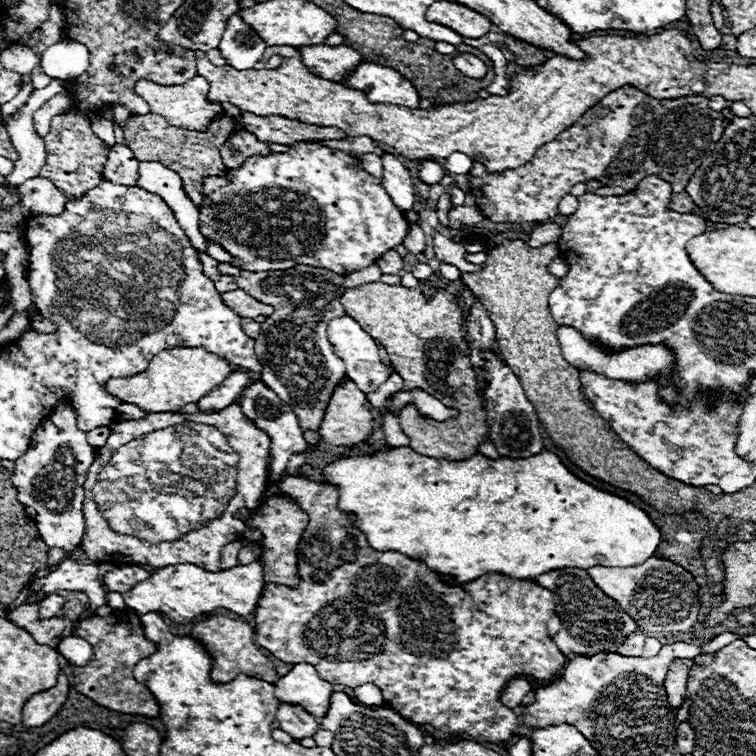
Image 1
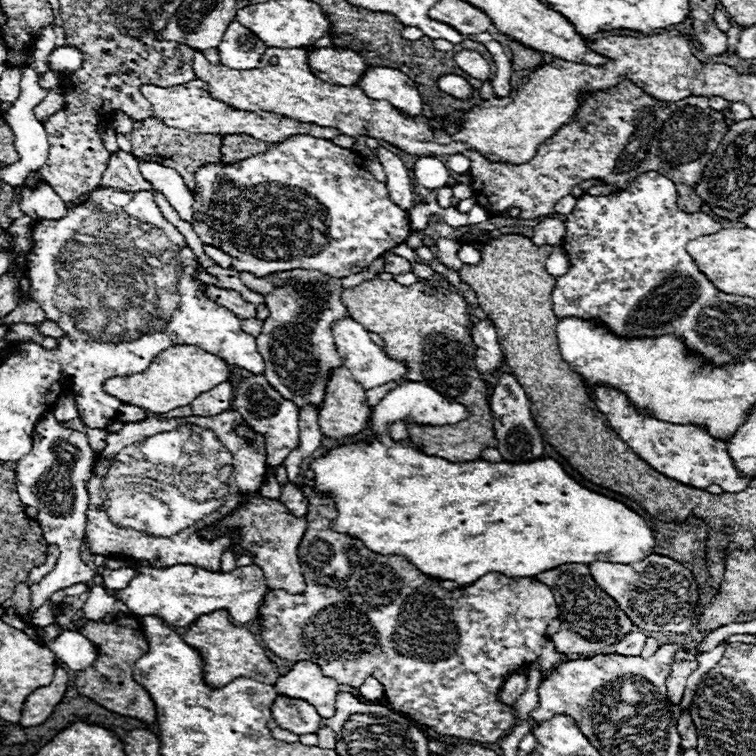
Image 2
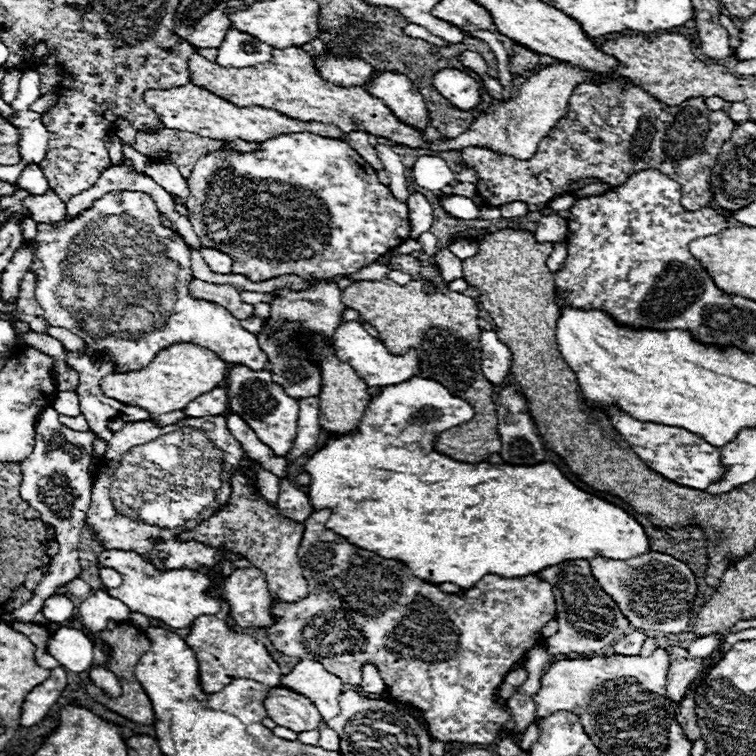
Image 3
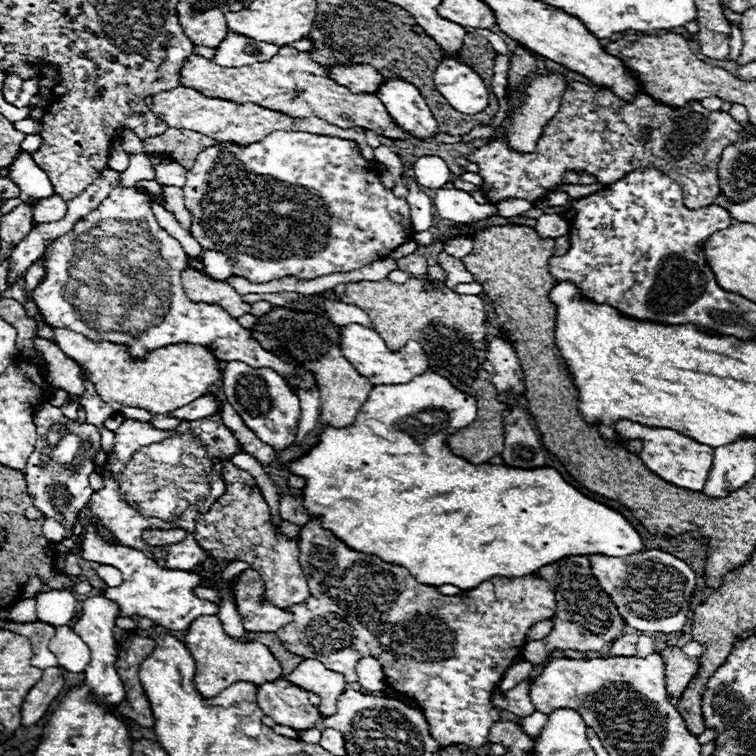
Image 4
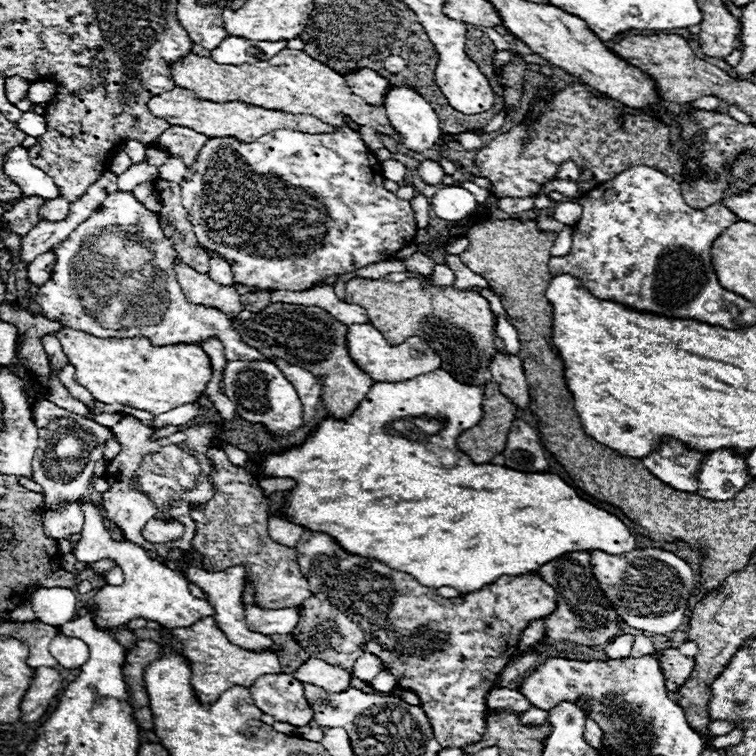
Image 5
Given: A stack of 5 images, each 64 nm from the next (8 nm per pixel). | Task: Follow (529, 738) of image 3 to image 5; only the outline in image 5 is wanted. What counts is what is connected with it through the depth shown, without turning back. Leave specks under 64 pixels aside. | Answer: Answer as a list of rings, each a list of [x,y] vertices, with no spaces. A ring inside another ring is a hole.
[[[530,708],[528,712],[520,714],[520,724],[528,724],[528,726],[540,726],[544,724],[548,718],[548,712],[542,712],[540,708]]]

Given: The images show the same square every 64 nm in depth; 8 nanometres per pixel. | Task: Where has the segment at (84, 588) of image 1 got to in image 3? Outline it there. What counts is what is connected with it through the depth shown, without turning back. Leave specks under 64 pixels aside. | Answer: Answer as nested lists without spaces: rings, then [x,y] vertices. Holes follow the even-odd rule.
[[[44,408],[42,412],[40,412],[40,416],[38,416],[38,422],[36,422],[36,444],[34,444],[34,450],[32,450],[32,454],[26,458],[26,460],[22,460],[20,462],[20,472],[22,472],[22,484],[20,484],[20,496],[22,496],[22,500],[24,502],[28,502],[32,508],[36,508],[38,512],[40,512],[40,518],[42,518],[42,522],[46,524],[46,526],[52,526],[54,528],[54,540],[60,544],[60,552],[54,556],[54,560],[52,560],[52,566],[50,566],[50,572],[46,574],[48,578],[54,578],[52,580],[52,586],[62,586],[62,582],[72,582],[74,578],[78,578],[80,574],[82,574],[82,566],[80,566],[80,562],[78,562],[78,544],[80,544],[80,530],[84,528],[84,520],[86,520],[86,510],[88,510],[88,506],[90,506],[90,488],[92,488],[92,470],[90,470],[90,466],[94,464],[94,446],[92,446],[92,442],[94,442],[94,434],[92,432],[76,432],[76,430],[70,430],[70,428],[66,428],[66,426],[62,426],[60,422],[58,422],[58,412],[54,410],[54,408]],[[94,590],[94,594],[90,594],[90,600],[84,600],[80,606],[80,618],[84,624],[84,632],[94,632],[102,630],[108,626],[108,620],[128,620],[130,618],[130,608],[126,608],[126,604],[122,604],[120,600],[114,600],[112,596],[108,596],[106,590]]]

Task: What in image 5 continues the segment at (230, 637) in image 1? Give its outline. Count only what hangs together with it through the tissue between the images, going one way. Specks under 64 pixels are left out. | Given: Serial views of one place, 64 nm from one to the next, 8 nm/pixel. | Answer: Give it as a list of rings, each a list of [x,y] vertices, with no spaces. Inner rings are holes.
[[[206,616],[204,620],[196,620],[190,628],[172,630],[172,636],[178,642],[180,650],[184,652],[184,656],[192,664],[190,684],[194,686],[194,694],[198,696],[198,700],[204,704],[214,702],[230,686],[236,686],[236,684],[252,686],[264,674],[280,674],[282,672],[278,656],[274,652],[270,652],[270,650],[254,652],[254,650],[244,650],[244,648],[232,644],[222,634],[222,630],[214,622],[214,618],[210,618],[210,616]]]

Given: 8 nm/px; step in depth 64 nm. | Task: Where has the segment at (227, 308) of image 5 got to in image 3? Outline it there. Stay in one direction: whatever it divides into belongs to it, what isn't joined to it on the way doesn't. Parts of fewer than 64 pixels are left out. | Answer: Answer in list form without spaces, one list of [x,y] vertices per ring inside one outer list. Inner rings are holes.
[[[192,280],[190,284],[190,292],[194,298],[202,298],[202,300],[210,300],[216,302],[220,306],[224,306],[226,310],[232,312],[232,316],[238,316],[238,320],[250,318],[254,316],[254,306],[246,304],[240,300],[240,294],[234,286],[228,284],[208,284],[202,280]]]

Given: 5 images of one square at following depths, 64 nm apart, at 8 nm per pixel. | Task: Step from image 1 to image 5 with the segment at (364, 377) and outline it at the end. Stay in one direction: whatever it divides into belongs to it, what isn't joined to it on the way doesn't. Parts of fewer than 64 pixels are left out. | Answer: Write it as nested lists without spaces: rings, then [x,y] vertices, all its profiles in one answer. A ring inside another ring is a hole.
[[[370,324],[348,326],[346,348],[348,348],[348,354],[354,356],[354,362],[358,364],[358,368],[362,368],[374,382],[388,382],[388,380],[390,382],[402,382],[402,380],[410,380],[414,376],[434,372],[440,368],[438,354],[424,340],[410,336],[404,344],[390,346],[386,342],[386,338]]]

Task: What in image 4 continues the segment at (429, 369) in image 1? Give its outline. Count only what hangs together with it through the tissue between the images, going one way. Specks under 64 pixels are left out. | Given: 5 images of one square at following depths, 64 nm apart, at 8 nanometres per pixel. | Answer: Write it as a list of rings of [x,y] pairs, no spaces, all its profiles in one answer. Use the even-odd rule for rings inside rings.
[[[410,278],[404,284],[396,284],[390,280],[380,280],[380,282],[350,282],[346,284],[346,292],[340,298],[344,304],[354,304],[358,308],[362,308],[372,324],[374,330],[382,336],[382,340],[386,340],[386,346],[390,346],[392,350],[400,350],[404,348],[410,340],[418,342],[424,350],[426,356],[432,362],[430,372],[436,372],[440,376],[444,376],[446,380],[452,382],[452,386],[456,386],[462,392],[468,392],[476,398],[476,406],[478,406],[478,416],[474,420],[474,424],[468,424],[466,428],[456,430],[454,434],[448,436],[446,446],[454,456],[460,456],[472,464],[482,464],[486,460],[490,460],[492,456],[500,454],[504,448],[504,432],[502,432],[502,408],[506,408],[504,402],[498,402],[498,390],[494,388],[494,384],[490,382],[488,372],[482,368],[484,356],[486,356],[486,342],[484,336],[488,334],[486,330],[486,310],[484,310],[484,300],[480,296],[466,296],[466,294],[458,294],[450,288],[446,288],[442,282],[434,282],[434,280],[420,280],[420,278]]]

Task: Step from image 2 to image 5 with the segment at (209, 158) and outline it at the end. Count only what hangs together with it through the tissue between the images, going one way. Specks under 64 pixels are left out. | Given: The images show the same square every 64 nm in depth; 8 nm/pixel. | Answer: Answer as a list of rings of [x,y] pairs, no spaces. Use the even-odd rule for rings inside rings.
[[[168,128],[150,146],[164,148],[170,156],[180,158],[186,166],[190,166],[190,164],[194,164],[198,152],[206,144],[206,140],[208,140],[208,136],[202,136],[190,128]]]

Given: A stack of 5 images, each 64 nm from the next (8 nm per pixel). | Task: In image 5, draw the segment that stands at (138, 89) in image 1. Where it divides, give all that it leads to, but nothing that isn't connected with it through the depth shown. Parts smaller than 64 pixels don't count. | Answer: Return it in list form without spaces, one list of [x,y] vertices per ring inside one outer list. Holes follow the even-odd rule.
[[[176,86],[170,92],[152,96],[148,100],[148,108],[156,118],[166,120],[170,126],[184,126],[192,128],[194,132],[206,134],[208,138],[222,138],[230,136],[240,142],[254,142],[260,136],[280,130],[280,128],[290,128],[290,130],[302,130],[302,132],[336,132],[334,126],[322,122],[316,116],[304,116],[304,114],[286,114],[280,110],[266,110],[266,108],[256,108],[252,104],[244,102],[210,102],[210,100],[198,100],[192,90]]]

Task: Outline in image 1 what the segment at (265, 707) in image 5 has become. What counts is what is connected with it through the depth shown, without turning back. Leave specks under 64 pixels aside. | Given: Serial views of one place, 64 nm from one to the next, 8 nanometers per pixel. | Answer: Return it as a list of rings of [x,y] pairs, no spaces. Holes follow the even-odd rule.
[[[288,704],[278,706],[276,720],[278,720],[280,728],[284,732],[288,732],[296,742],[300,742],[302,738],[314,736],[314,732],[318,730],[318,722],[308,712],[304,712],[302,708],[288,706]]]

